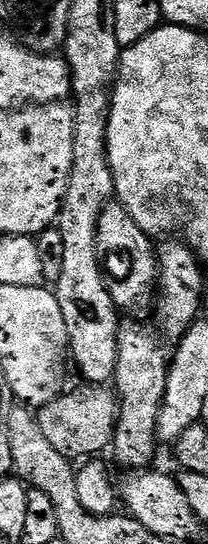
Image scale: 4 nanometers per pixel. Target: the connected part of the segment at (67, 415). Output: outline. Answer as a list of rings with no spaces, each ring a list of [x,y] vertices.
[[[83,385],[77,391],[65,390],[54,401],[39,408],[36,420],[46,433],[46,441],[66,458],[84,461],[99,456],[113,446],[116,423],[120,420],[120,401],[115,390],[108,385]]]

